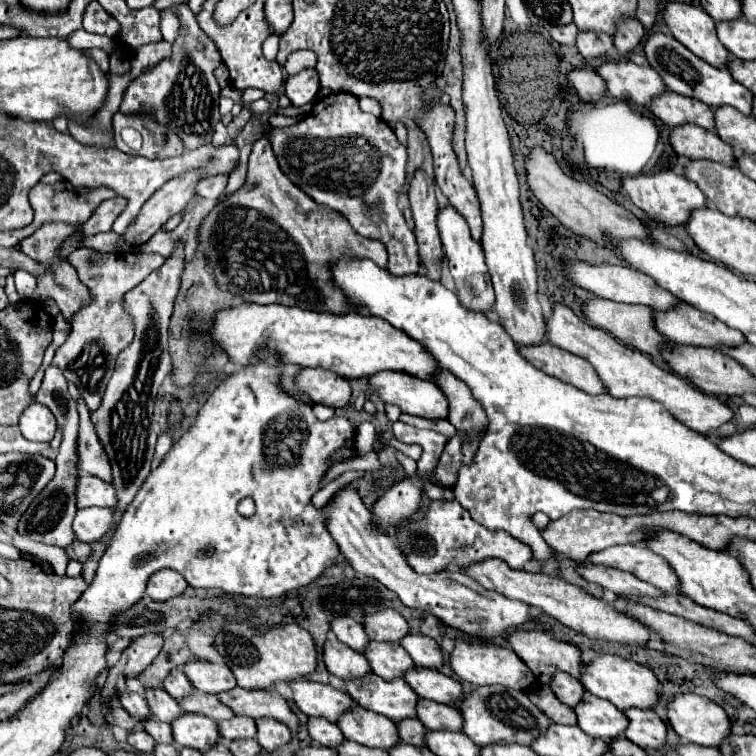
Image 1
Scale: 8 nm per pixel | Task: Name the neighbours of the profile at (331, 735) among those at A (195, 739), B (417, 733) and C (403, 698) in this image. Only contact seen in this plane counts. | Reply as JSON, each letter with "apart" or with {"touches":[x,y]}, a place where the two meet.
{"A":"apart","B":"apart","C":"apart"}

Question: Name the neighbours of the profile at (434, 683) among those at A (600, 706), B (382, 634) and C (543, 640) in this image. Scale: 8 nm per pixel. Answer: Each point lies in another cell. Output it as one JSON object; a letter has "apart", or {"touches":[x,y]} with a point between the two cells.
{"A":"apart","B":"apart","C":"apart"}

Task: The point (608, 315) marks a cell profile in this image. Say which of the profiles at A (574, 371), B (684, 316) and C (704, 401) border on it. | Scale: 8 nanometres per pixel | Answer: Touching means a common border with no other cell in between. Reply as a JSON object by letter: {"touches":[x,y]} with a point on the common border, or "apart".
{"A":"apart","B":{"touches":[656,329]},"C":{"touches":[614,337]}}

